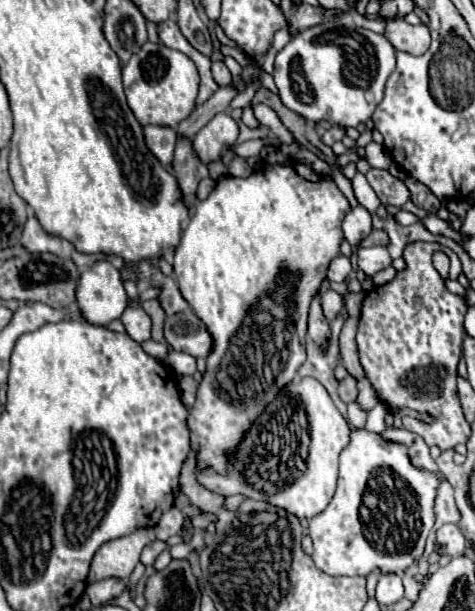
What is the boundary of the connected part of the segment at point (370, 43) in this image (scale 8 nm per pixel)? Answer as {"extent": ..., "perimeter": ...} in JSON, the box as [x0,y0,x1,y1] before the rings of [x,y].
{"extent":[273,19,395,127],"perimeter":[[[325,19],[297,33],[277,53],[273,77],[283,105],[303,119],[359,127],[371,119],[375,107],[381,103],[387,77],[393,69],[395,49],[383,35]]]}

